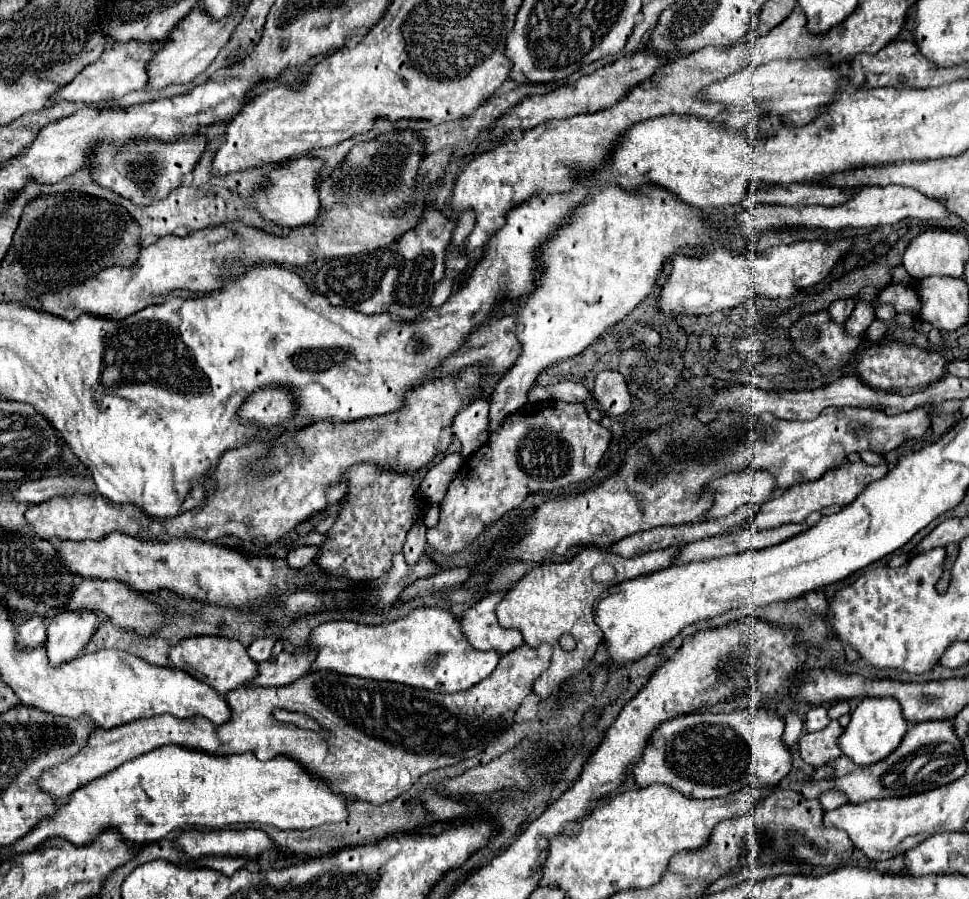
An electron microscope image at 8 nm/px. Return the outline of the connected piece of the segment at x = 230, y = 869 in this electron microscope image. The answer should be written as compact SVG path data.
M211 857L211 869L225 873L227 877L231 877L237 869L245 867L247 861L237 861L237 857Z

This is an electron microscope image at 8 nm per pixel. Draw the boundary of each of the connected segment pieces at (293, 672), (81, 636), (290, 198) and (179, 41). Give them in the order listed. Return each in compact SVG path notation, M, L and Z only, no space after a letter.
M281 653L273 657L273 661L261 661L259 663L259 675L249 683L249 687L285 687L303 677L313 663L315 655L305 653Z
M61 611L47 627L45 651L49 663L59 667L81 653L97 629L99 615L93 611Z
M307 153L307 155L291 159L289 165L285 165L285 167L273 169L265 179L265 187L255 191L253 207L259 211L259 215L265 221L271 221L271 223L279 225L281 229L295 229L301 225L315 223L315 219L321 211L319 193L317 193L317 175L319 175L321 167L323 167L323 159Z
M191 9L177 27L169 31L163 45L153 53L151 63L147 65L147 87L145 91L157 91L167 85L179 85L179 83L191 83L199 73L203 73L209 63L217 57L219 49L229 41L233 29L241 23L241 19L229 17L229 21L213 21L207 17L207 13L201 13L201 9Z

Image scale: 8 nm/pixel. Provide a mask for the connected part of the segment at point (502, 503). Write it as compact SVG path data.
M529 403L527 415L507 417L499 431L473 453L465 467L461 467L439 503L437 525L427 529L427 543L443 555L463 551L483 533L485 527L517 509L527 495L553 491L589 479L599 467L609 443L611 431L601 423L591 421L583 403Z

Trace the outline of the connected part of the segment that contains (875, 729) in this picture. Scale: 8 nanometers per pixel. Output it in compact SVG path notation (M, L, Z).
M867 697L851 713L851 723L845 733L839 737L841 751L853 759L857 765L871 765L885 759L901 743L901 737L907 731L907 721L903 719L901 705L891 697Z

